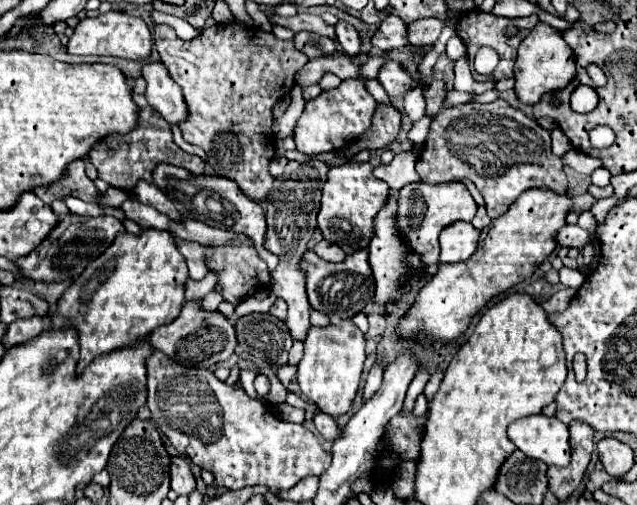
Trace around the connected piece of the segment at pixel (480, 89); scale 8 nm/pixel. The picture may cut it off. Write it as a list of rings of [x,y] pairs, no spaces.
[[[463,55],[459,61],[455,61],[455,89],[457,91],[469,91],[469,93],[485,93],[489,89],[495,89],[495,81],[477,83],[471,77],[471,71],[467,67],[467,55]]]

